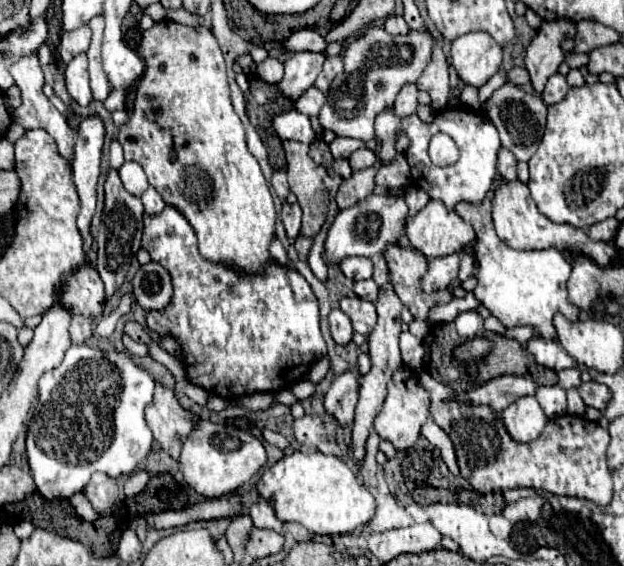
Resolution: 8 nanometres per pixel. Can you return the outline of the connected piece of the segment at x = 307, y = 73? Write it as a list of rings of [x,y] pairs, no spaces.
[[[300,51],[288,57],[284,69],[284,79],[278,85],[282,89],[282,93],[290,99],[294,99],[294,95],[302,95],[302,91],[306,91],[306,87],[312,87],[318,73],[322,71],[322,63],[324,63],[324,53],[314,53],[314,51]]]

